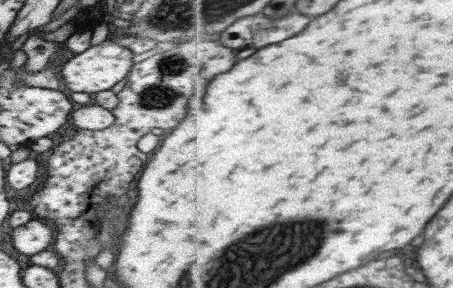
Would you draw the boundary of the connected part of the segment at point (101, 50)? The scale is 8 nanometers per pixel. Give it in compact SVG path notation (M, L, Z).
M108 37L96 46L89 46L81 53L74 54L71 58L60 64L62 81L71 92L96 94L110 88L124 77L128 77L131 68L133 53L126 47L116 44L116 39Z

